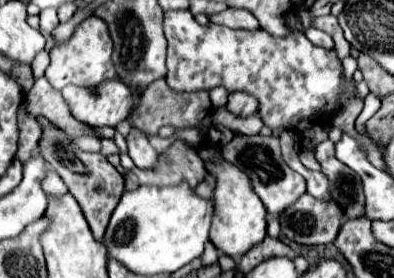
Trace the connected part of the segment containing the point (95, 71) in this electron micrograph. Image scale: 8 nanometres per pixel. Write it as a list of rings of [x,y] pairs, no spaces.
[[[98,17],[84,19],[76,27],[70,41],[66,41],[50,51],[50,65],[46,69],[46,79],[50,81],[50,85],[56,91],[62,91],[66,85],[96,89],[106,81],[120,79],[114,69],[114,63],[112,63],[112,39],[110,39],[108,25]]]

